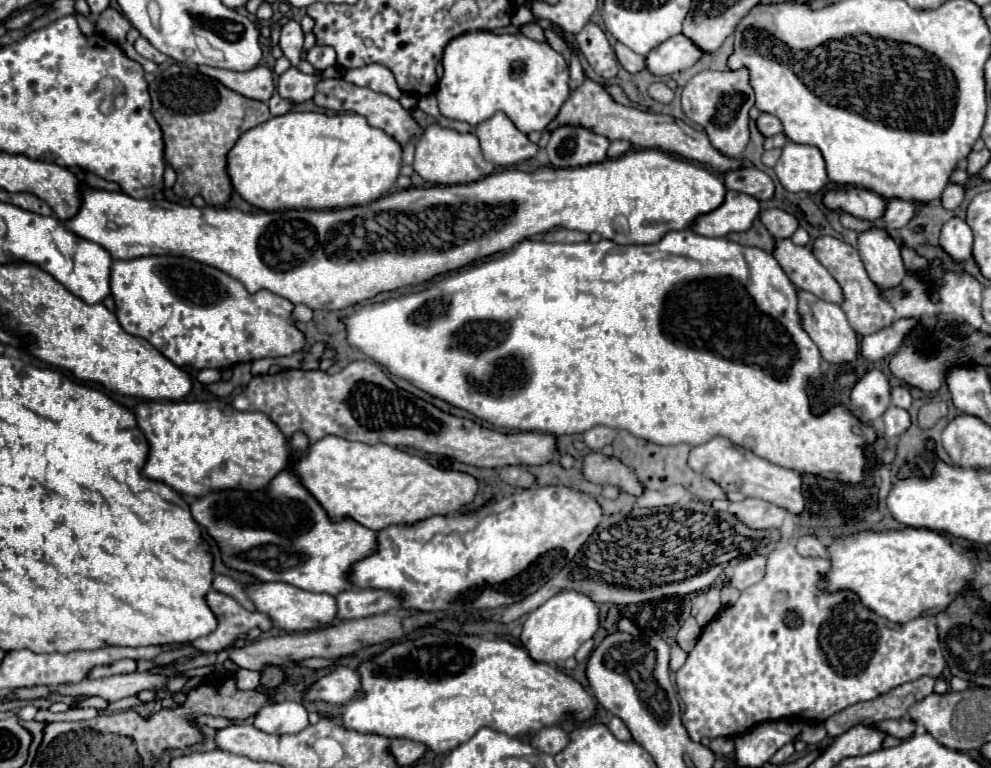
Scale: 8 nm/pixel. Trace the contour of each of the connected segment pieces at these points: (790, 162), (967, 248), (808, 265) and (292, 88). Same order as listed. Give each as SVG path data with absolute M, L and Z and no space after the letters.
M787 142L773 170L779 182L789 192L813 194L813 192L819 192L827 184L825 162L823 162L821 150L815 146Z
M953 216L951 220L947 220L941 230L941 246L957 262L971 258L973 234L969 224L959 216Z
M777 240L773 256L797 288L807 290L825 302L833 304L843 302L841 286L819 264L819 260L813 256L809 248L797 246L791 240L781 240L781 242Z
M289 68L287 72L283 72L279 76L277 92L285 100L291 100L295 104L301 104L301 102L307 102L307 100L313 98L315 84L317 84L317 78L315 76L303 74L297 68Z

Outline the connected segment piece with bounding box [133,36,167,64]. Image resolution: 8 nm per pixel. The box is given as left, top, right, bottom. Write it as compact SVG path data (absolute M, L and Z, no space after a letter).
M139 36L133 46L135 46L137 54L141 54L141 56L147 58L147 60L153 60L153 62L157 62L157 64L161 64L161 62L167 60L167 56L161 54L159 50L155 50L155 48L151 46L151 42L147 42L147 38L143 38L143 36Z

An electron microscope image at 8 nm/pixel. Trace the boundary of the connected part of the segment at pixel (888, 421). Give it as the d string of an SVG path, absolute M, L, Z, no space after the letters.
M889 406L887 412L883 414L883 424L885 424L885 430L883 430L885 436L895 438L895 436L901 436L911 426L911 416L903 408Z

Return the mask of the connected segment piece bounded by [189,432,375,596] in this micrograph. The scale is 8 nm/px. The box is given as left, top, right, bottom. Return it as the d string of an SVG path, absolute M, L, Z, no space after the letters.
M297 432L291 438L291 454L289 454L289 466L281 470L265 488L261 490L221 490L221 492L209 492L201 498L195 498L189 504L193 520L207 530L207 534L217 542L221 560L227 568L247 572L255 576L257 580L279 580L293 586L299 586L303 590L311 592L327 592L327 594L339 594L343 590L349 590L347 572L349 568L359 560L371 554L375 550L375 532L361 526L353 518L343 520L331 520L323 506L313 498L313 494L301 484L301 478L291 470L299 458L307 454L309 440L303 432Z

